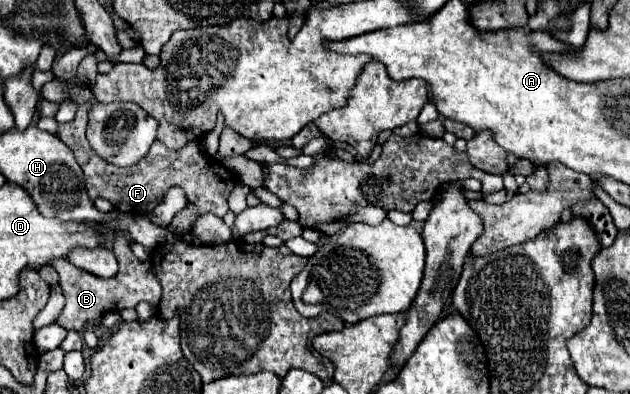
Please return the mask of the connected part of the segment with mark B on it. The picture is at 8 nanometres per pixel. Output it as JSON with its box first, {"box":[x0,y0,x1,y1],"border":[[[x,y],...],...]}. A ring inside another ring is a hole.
{"box":[50,234,162,332],"border":[[[124,234],[114,236],[112,250],[114,250],[114,256],[118,258],[118,266],[120,266],[118,274],[112,278],[98,278],[90,272],[76,268],[74,264],[70,264],[62,258],[50,262],[50,266],[60,274],[60,286],[62,286],[64,298],[66,298],[66,306],[64,306],[62,314],[58,316],[58,324],[62,324],[66,330],[74,328],[76,332],[82,332],[86,322],[94,322],[94,320],[102,318],[106,312],[120,312],[124,308],[134,308],[142,300],[146,300],[150,304],[160,302],[162,286],[154,274],[152,262],[138,260]]]}

